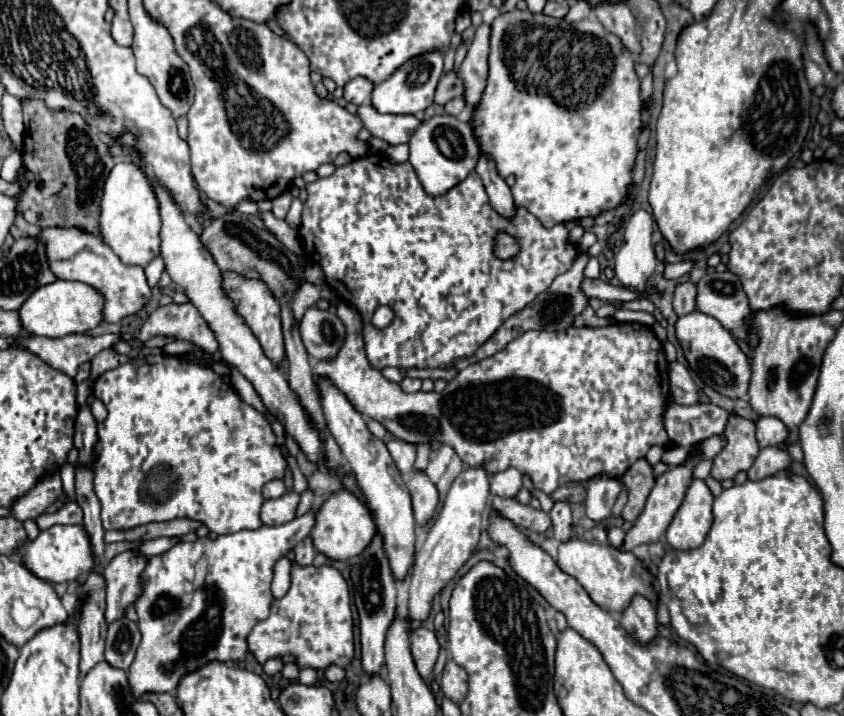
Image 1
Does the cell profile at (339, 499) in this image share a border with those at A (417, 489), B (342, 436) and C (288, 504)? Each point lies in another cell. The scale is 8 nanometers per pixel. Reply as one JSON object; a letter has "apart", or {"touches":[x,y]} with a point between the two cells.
{"A":"apart","B":{"touches":[369,510]},"C":"apart"}

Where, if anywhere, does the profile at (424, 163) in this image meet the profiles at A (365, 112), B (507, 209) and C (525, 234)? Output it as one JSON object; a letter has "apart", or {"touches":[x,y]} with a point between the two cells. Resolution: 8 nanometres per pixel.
{"A":{"touches":[414,131]},"B":{"touches":[477,161]},"C":{"touches":[422,185]}}

